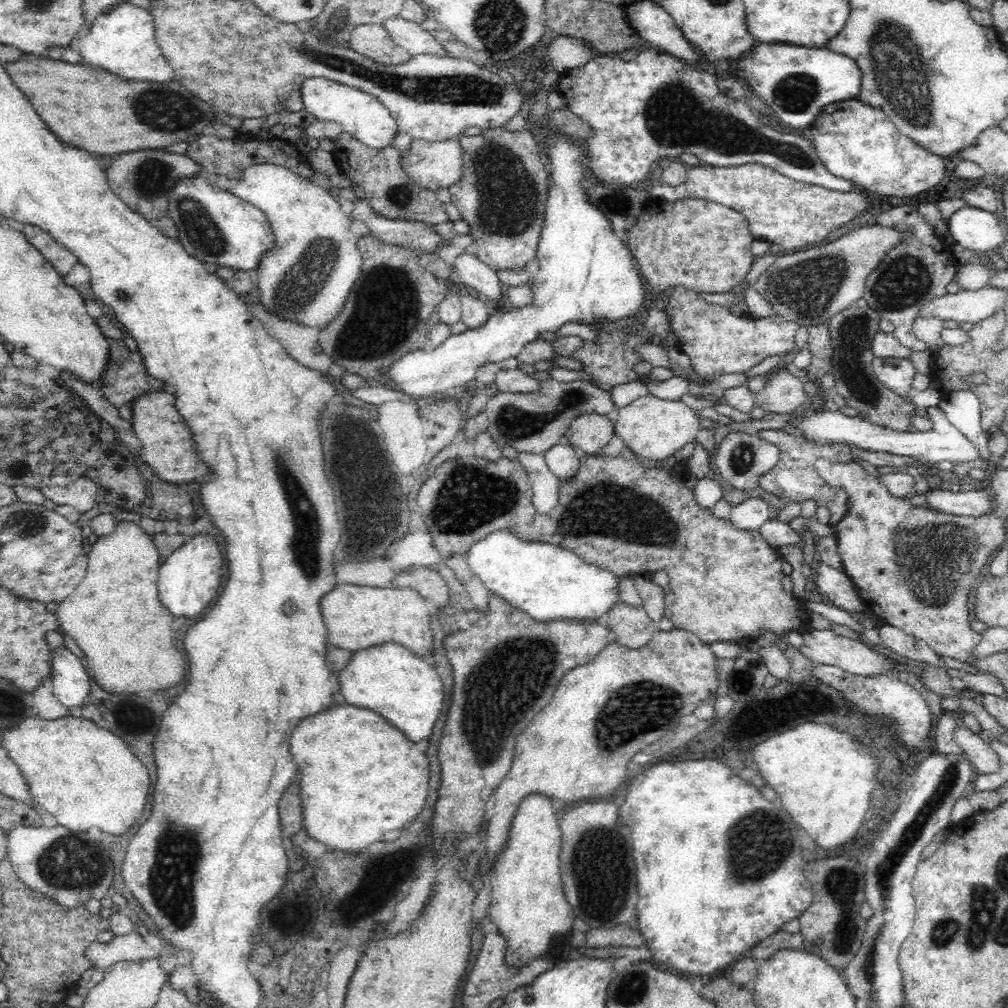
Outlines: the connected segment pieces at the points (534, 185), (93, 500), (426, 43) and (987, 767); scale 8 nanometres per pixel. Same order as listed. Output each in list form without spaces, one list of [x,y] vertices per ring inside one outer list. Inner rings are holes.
[[[485,129],[478,136],[459,136],[463,151],[462,176],[448,188],[451,203],[460,211],[468,223],[468,235],[476,243],[475,254],[496,271],[519,271],[530,260],[537,258],[539,236],[545,222],[545,208],[548,198],[547,173],[538,155],[538,144],[528,131],[507,132],[506,129]]]
[[[88,476],[79,478],[64,488],[42,487],[40,491],[42,491],[45,498],[52,500],[54,504],[58,506],[71,506],[80,514],[88,512],[88,510],[98,503],[96,484]]]
[[[396,17],[386,19],[383,24],[398,46],[408,51],[410,56],[434,55],[448,56],[445,48],[435,39],[433,32],[426,31],[418,23]]]
[[[955,726],[953,740],[963,750],[964,757],[982,774],[999,773],[1001,760],[999,754],[970,729]]]

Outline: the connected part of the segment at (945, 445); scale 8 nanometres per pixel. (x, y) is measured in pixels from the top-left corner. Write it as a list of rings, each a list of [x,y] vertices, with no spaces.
[[[936,407],[926,408],[927,417],[932,421],[932,430],[920,432],[895,432],[891,428],[872,424],[858,417],[850,417],[840,411],[824,411],[809,415],[802,415],[793,420],[792,430],[784,430],[788,433],[797,433],[808,440],[818,444],[840,443],[845,446],[857,446],[866,450],[878,452],[890,452],[898,456],[909,456],[929,466],[937,466],[939,462],[946,460],[953,465],[969,463],[981,457],[978,448],[972,444],[972,440],[966,438],[945,416],[944,412]]]

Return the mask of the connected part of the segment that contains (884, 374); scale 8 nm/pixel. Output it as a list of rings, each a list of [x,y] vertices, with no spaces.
[[[874,358],[873,371],[886,388],[907,397],[913,387],[916,369],[911,360],[904,358]]]

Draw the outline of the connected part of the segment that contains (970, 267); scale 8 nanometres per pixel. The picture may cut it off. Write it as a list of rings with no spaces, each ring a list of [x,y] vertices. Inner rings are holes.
[[[974,251],[974,258],[968,260],[964,264],[957,264],[957,272],[954,274],[954,281],[960,291],[965,290],[980,290],[989,286],[989,280],[998,272],[998,269],[993,265],[989,255],[993,252],[979,252],[977,259]]]

